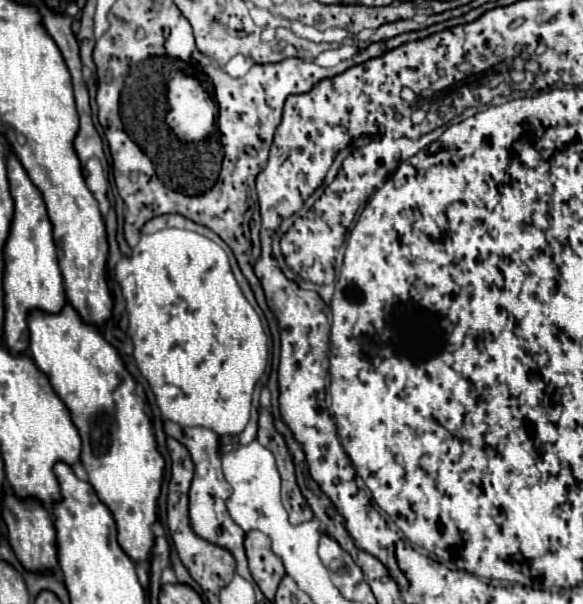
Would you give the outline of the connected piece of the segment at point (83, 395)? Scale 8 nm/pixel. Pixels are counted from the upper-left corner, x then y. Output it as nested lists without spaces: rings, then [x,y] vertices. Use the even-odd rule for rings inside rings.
[[[70,304],[64,306],[60,314],[32,312],[28,316],[30,328],[30,356],[36,366],[48,376],[54,392],[68,406],[72,422],[76,424],[82,438],[82,466],[88,472],[88,482],[96,490],[98,498],[112,510],[118,526],[118,542],[122,550],[134,560],[144,562],[150,558],[156,544],[152,526],[158,520],[158,498],[164,478],[164,458],[158,452],[156,438],[152,434],[150,418],[146,416],[144,400],[136,394],[136,384],[130,372],[124,368],[118,352],[110,346],[96,326],[88,326],[80,320]]]

